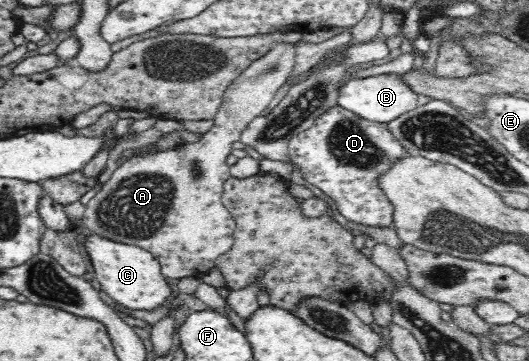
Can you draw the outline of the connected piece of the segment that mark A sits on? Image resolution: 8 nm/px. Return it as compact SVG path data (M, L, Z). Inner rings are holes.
M277 42L267 55L253 61L241 75L237 75L237 79L223 93L223 104L214 117L213 126L199 141L139 154L119 165L86 204L82 217L84 227L105 239L146 249L160 263L165 277L183 279L193 274L200 276L214 267L216 259L232 248L236 228L231 212L222 202L223 185L231 177L227 155L231 153L231 145L240 141L245 127L261 115L273 101L277 89L288 80L295 67L295 49L293 44Z

